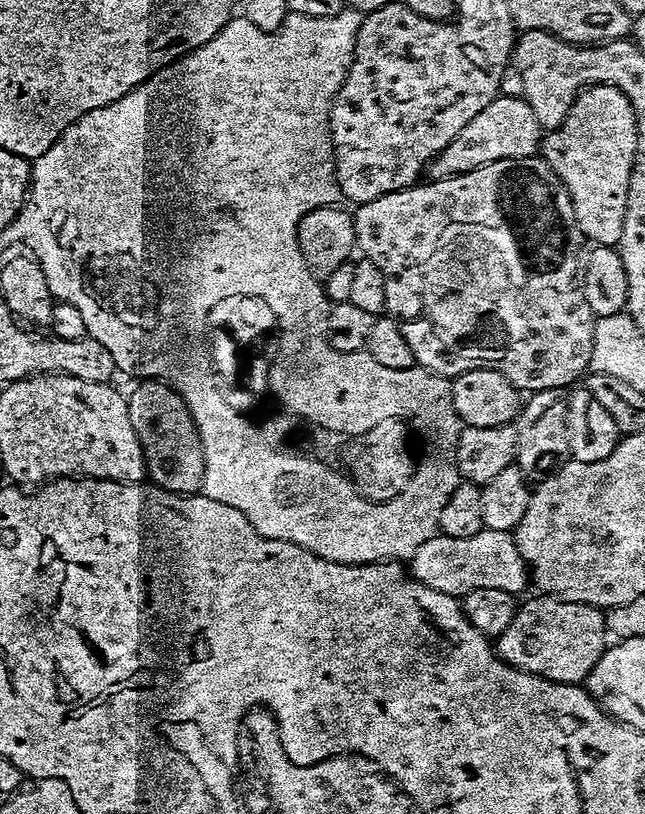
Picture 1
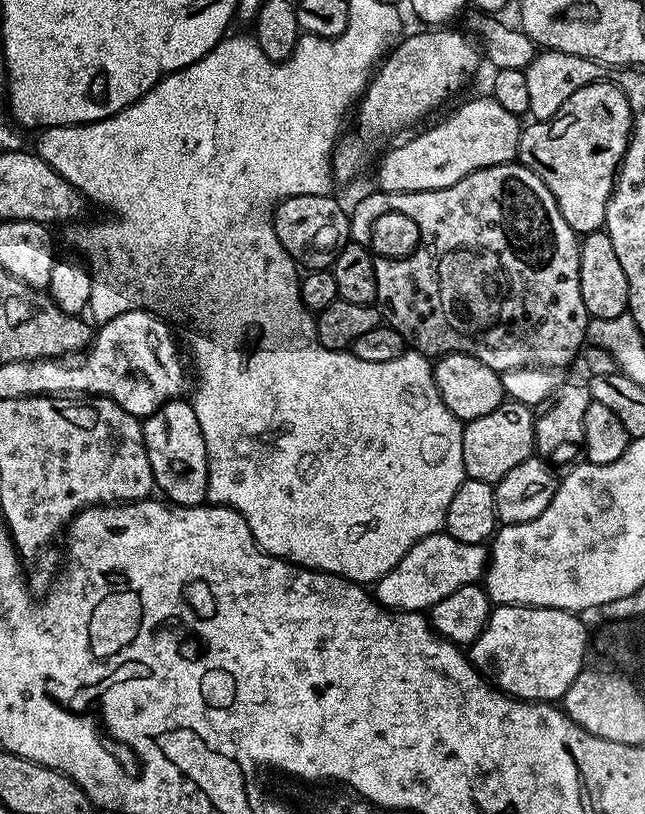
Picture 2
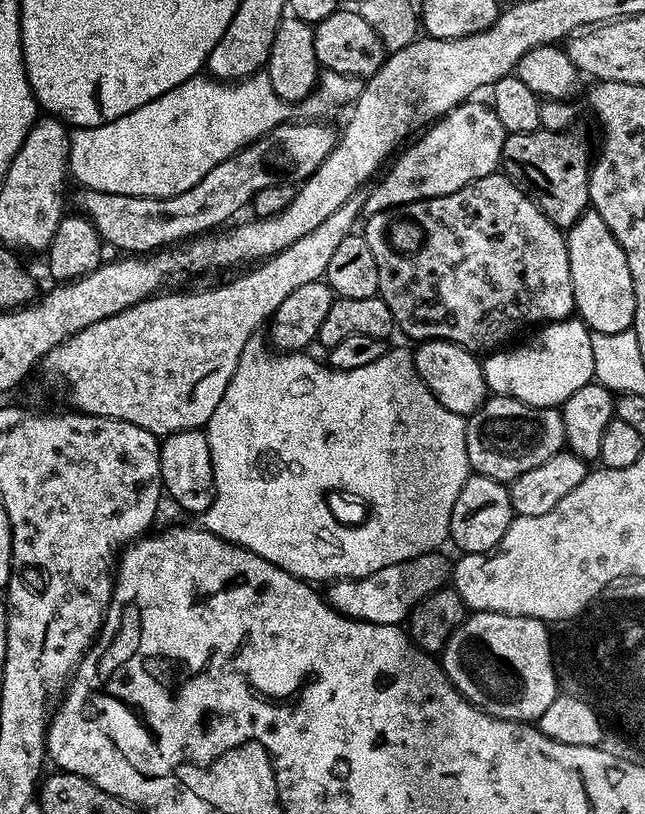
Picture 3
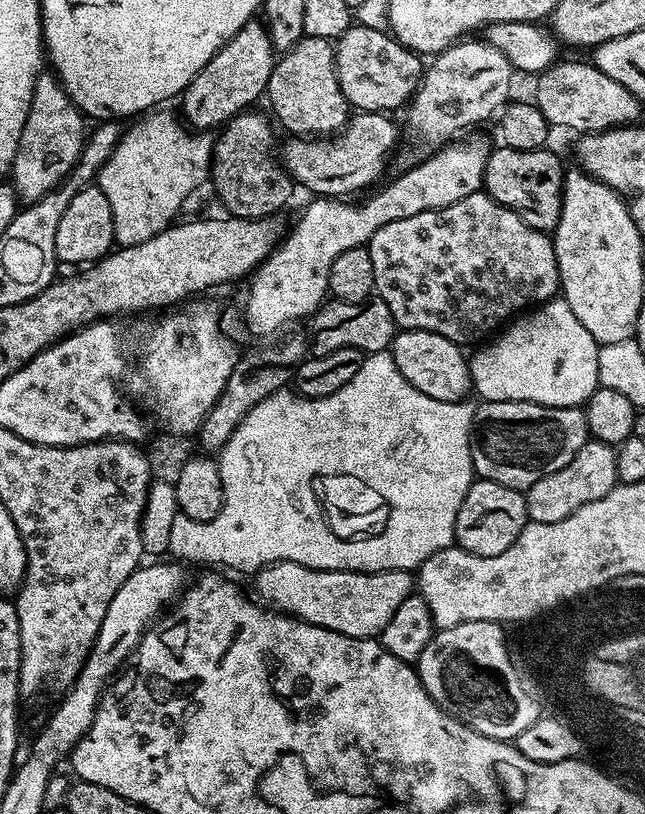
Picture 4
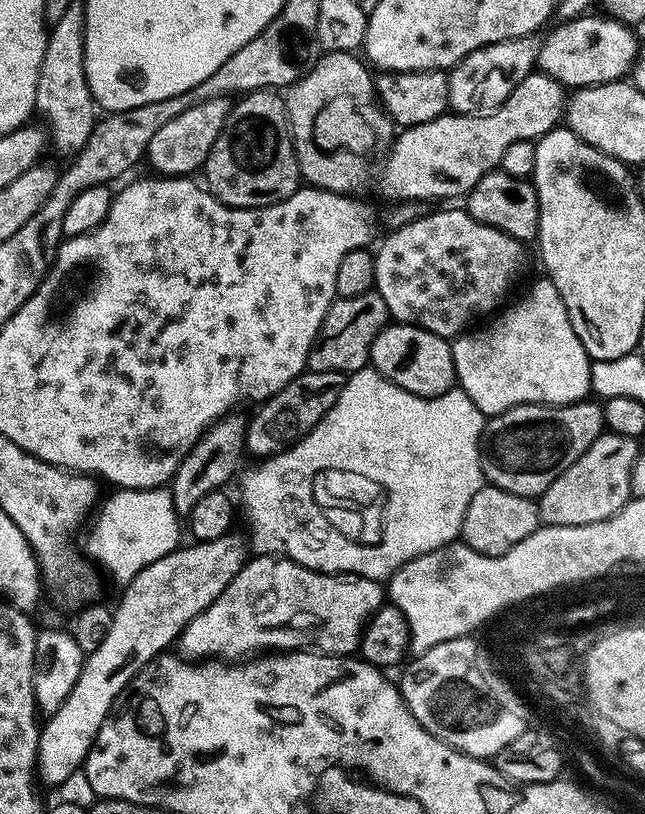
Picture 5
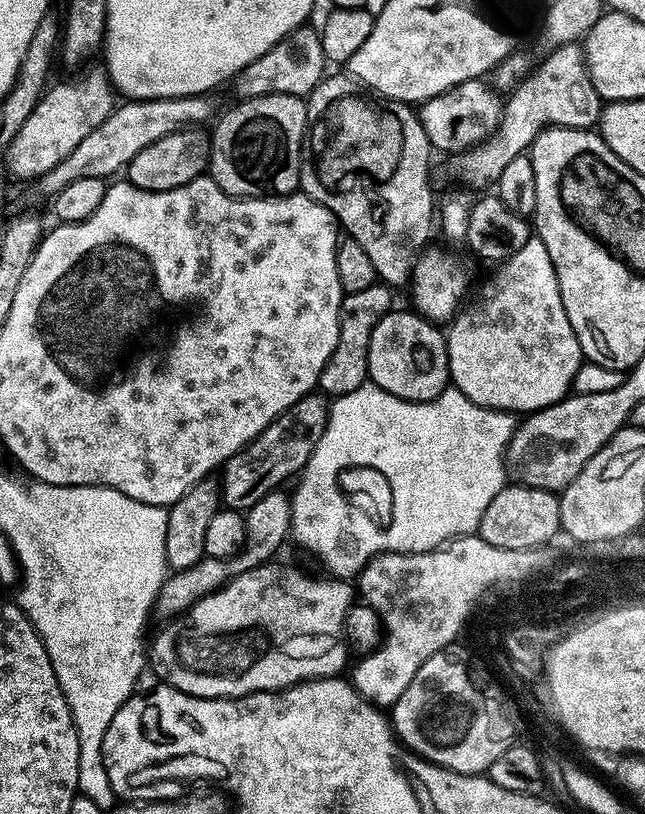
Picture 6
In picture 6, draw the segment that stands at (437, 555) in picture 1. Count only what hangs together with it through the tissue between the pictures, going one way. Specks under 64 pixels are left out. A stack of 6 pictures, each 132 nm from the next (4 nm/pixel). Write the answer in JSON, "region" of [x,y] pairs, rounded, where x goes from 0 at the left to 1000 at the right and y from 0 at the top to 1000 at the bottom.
{"region":[[[417,690],[402,693],[397,698],[389,698],[386,703],[378,703],[372,708],[361,708],[347,721],[335,727],[327,727],[313,733],[307,740],[301,740],[290,752],[262,760],[260,767],[242,783],[233,786],[233,816],[254,824],[253,839],[265,845],[282,848],[296,855],[307,857],[326,857],[327,860],[350,860],[367,855],[384,855],[389,850],[433,850],[437,845],[447,845],[451,840],[467,840],[471,835],[491,835],[501,830],[527,830],[532,827],[533,814],[543,807],[543,797],[533,785],[533,765],[536,754],[546,748],[549,741],[549,722],[538,711],[507,710],[495,713],[490,708],[476,708],[471,703],[464,703],[459,698],[451,698],[447,693],[428,693]]]}

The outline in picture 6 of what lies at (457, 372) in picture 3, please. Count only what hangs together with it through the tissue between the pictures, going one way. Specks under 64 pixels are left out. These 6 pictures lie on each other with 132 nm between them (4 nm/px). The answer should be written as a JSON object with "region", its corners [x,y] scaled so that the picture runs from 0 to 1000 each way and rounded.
{"region":[[[605,381],[580,400],[571,431],[571,466],[625,491],[668,494],[696,475],[695,420],[678,399],[643,382]]]}

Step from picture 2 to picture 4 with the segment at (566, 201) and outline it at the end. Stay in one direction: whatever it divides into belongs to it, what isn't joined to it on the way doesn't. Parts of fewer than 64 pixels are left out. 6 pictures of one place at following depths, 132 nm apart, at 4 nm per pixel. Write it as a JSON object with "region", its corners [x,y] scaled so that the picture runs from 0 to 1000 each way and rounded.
{"region":[[[783,179],[764,181],[757,188],[753,209],[750,210],[749,235],[764,241],[778,253],[797,258],[809,273],[837,285],[854,286],[865,278],[865,268],[871,258],[871,238],[874,237],[876,203],[868,203],[868,197],[859,188],[850,187],[848,181],[816,184],[791,183]]]}

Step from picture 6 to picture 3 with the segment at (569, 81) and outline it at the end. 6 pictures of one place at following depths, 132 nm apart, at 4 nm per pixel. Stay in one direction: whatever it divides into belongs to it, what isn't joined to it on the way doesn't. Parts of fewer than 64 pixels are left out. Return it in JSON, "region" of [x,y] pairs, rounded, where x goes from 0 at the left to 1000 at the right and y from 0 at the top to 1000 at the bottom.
{"region":[[[453,151],[433,152],[411,167],[402,167],[394,176],[332,204],[313,224],[295,229],[295,233],[282,238],[203,241],[126,230],[116,259],[141,270],[146,283],[152,283],[157,296],[169,306],[188,305],[192,312],[234,312],[327,286],[366,268],[358,265],[383,257],[406,232],[464,227],[505,199],[521,178],[522,158],[519,162],[509,152]]]}

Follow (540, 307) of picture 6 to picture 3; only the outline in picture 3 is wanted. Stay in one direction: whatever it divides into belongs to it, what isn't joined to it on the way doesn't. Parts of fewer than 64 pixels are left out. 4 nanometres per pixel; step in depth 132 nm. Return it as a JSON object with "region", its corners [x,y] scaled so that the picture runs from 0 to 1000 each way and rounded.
{"region":[[[898,391],[860,393],[857,398],[842,399],[833,408],[837,409],[802,428],[783,426],[752,436],[747,442],[750,463],[758,483],[789,486],[825,501],[859,501],[874,496],[890,479],[919,471],[918,408]]]}

